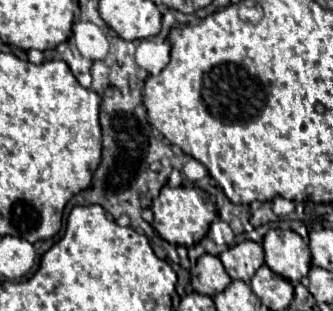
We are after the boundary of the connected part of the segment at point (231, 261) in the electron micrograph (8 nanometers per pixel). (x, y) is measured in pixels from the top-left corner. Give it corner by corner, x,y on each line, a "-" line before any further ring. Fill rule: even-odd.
244,240
224,250
220,260
232,280
244,280
248,284
254,272
264,264
264,248
252,240

